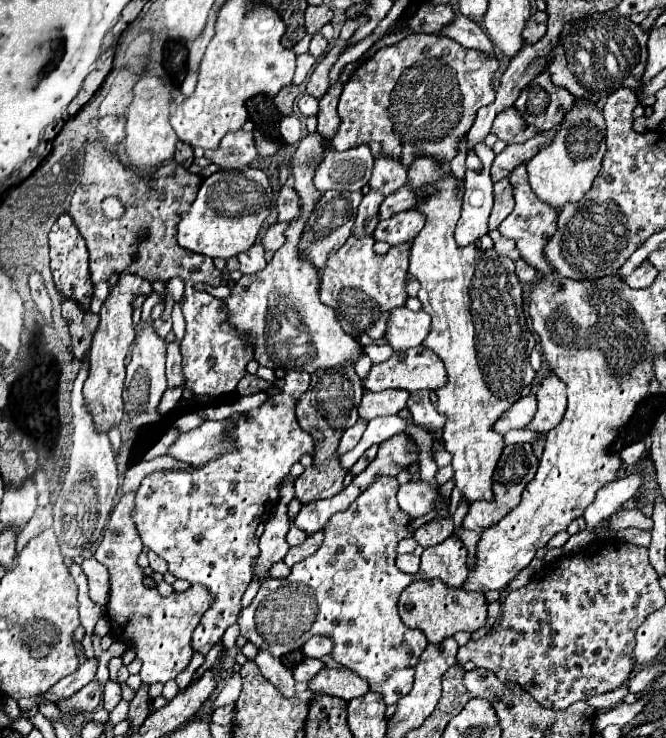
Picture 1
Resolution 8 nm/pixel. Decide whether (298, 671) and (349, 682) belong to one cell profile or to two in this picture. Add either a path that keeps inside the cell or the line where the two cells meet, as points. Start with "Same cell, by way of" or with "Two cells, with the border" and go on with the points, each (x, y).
Two cells, with the border (308, 683), (319, 673), (319, 670), (321, 670), (321, 668), (324, 668), (326, 666)

